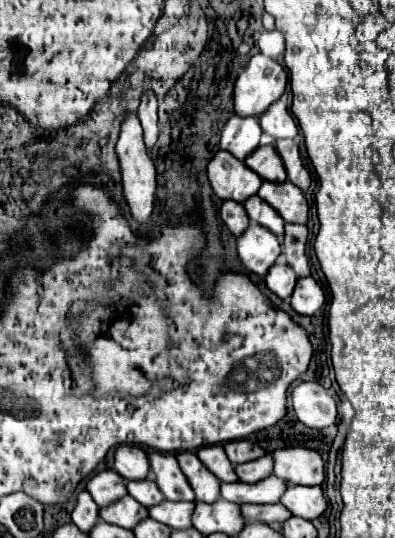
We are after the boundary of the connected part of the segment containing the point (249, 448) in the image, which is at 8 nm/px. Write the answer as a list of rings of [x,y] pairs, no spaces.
[[[245,439],[241,441],[229,441],[225,443],[225,451],[227,451],[227,457],[233,465],[239,465],[239,463],[247,463],[247,461],[253,461],[253,459],[259,459],[265,455],[265,451],[255,445],[255,443],[249,443]]]

